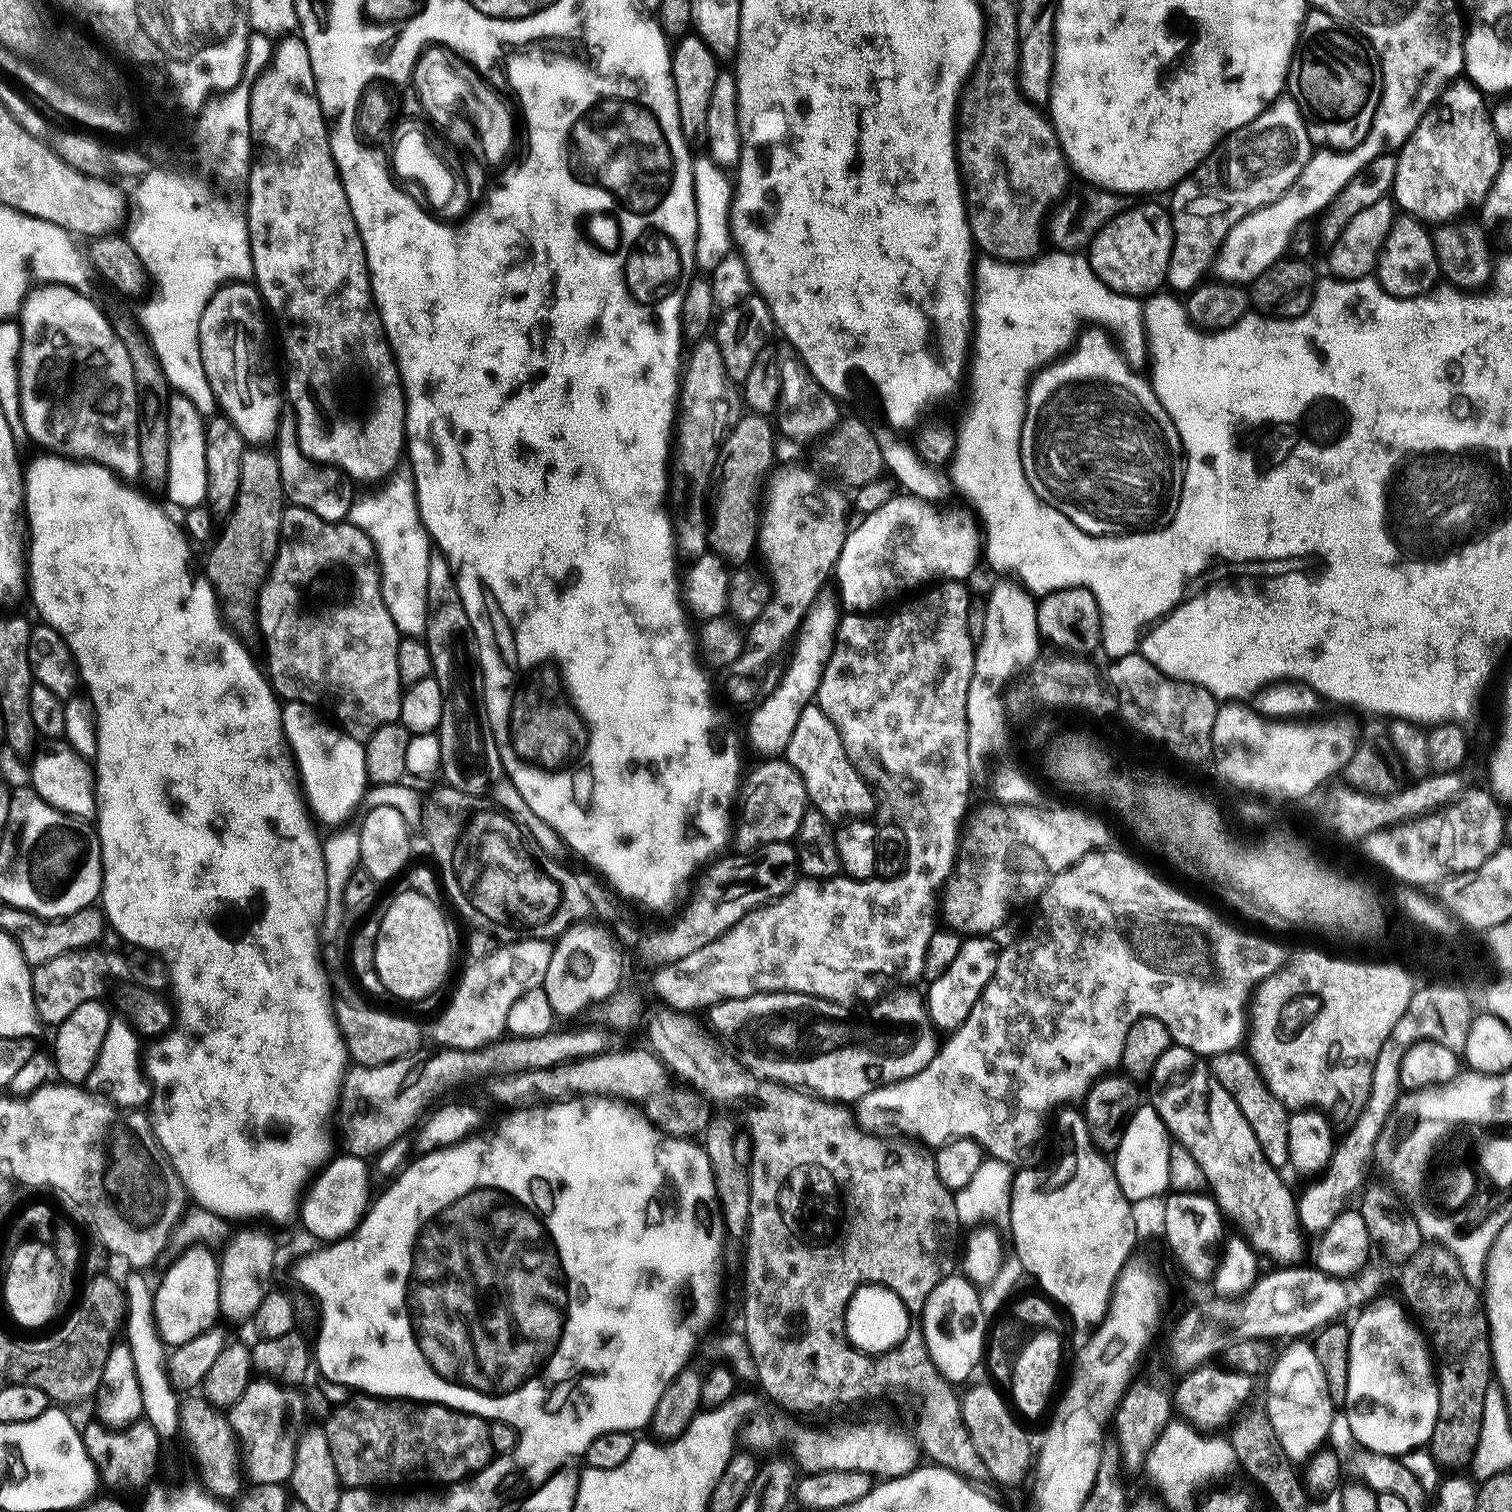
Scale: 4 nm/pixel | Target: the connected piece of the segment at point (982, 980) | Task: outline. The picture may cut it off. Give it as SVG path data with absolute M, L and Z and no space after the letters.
M972 934L961 943L958 955L954 957L954 962L946 969L946 974L942 978L931 981L927 985L926 1007L928 1016L937 1029L946 1029L946 1032L955 1031L960 1023L970 1014L970 1010L980 1001L984 987L994 978L994 970L998 966L1000 952L993 937L988 934Z

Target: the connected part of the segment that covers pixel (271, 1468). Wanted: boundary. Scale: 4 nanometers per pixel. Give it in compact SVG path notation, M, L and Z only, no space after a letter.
M271 1382L249 1383L247 1390L238 1398L236 1405L227 1413L231 1435L235 1443L240 1443L240 1456L244 1459L244 1472L252 1479L253 1485L283 1485L292 1470L293 1441L278 1438L280 1434L280 1412L290 1414L290 1408L282 1408L280 1395L283 1389Z

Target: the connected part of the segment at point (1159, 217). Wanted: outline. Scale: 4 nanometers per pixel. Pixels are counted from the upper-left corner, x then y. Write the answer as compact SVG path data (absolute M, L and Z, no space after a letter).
M1135 204L1119 212L1092 239L1086 249L1086 259L1107 288L1113 288L1121 296L1147 298L1165 287L1172 257L1174 220L1160 204Z

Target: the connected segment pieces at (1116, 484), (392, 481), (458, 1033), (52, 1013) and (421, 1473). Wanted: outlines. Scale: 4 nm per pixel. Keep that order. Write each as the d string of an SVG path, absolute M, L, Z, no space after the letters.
M1100 330L1085 331L1083 336L1080 340L1080 343L1082 342L1080 365L1076 368L1076 377L1069 384L1054 389L1048 396L1048 384L1044 379L1037 377L1031 381L1028 392L1028 412L1024 416L1023 424L1020 425L1020 465L1034 494L1038 494L1038 498L1046 501L1050 506L1054 506L1054 510L1066 514L1066 518L1070 518L1070 522L1074 522L1074 526L1078 526L1083 532L1089 532L1091 536L1144 534L1153 526L1160 526L1172 520L1178 510L1184 485L1184 448L1180 444L1178 430L1174 426L1172 416L1166 414L1166 410L1158 402L1156 391L1152 389L1151 383L1148 380L1144 381L1140 377L1141 373L1128 365L1128 361L1118 351L1117 345Z
M407 471L399 472L389 475L377 492L362 497L360 501L357 499L348 511L347 519L369 536L372 547L376 549L382 598L396 628L405 637L420 638L428 631L426 566L430 537L420 517L416 482Z
M516 940L513 944L501 943L488 956L473 959L434 1028L438 1044L445 1048L474 1049L501 1039L508 1026L510 1006L526 990L543 985L546 970L550 970L552 949L553 945L544 940Z
M81 950L58 954L58 958L50 958L46 962L35 965L32 971L33 1002L36 1016L41 1025L55 1026L61 1024L82 1002L90 1002L103 997L104 975L108 972L108 964L100 950Z
M367 1394L353 1396L356 1397L345 1404L337 1403L322 1424L336 1479L345 1489L381 1490L387 1484L408 1484L411 1480L416 1484L428 1484L424 1486L451 1486L467 1481L494 1459L489 1421L482 1416L447 1408L444 1404Z

